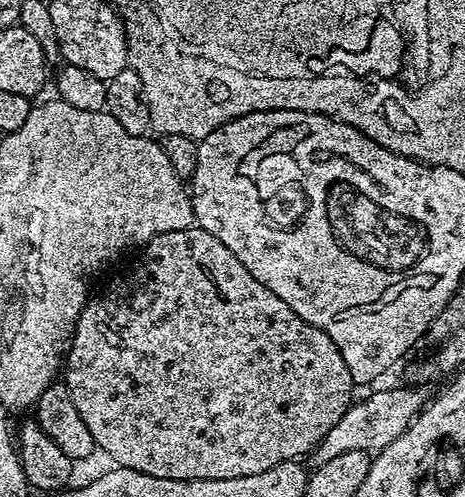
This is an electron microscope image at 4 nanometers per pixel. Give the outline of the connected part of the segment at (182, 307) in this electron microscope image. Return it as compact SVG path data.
M193 227L163 233L143 246L139 253L140 262L133 267L129 277L120 277L110 282L97 297L96 294L89 296L66 350L66 368L62 373L62 381L68 386L74 407L78 407L78 415L82 415L86 427L90 427L90 435L94 435L97 450L113 457L116 460L113 462L119 468L142 471L158 479L179 481L238 479L246 475L256 477L262 471L270 471L278 463L303 458L303 453L304 456L311 454L326 431L330 431L330 427L342 419L354 401L354 382L346 367L346 359L342 359L342 351L338 351L334 339L330 339L326 331L306 323L306 319L286 307L286 303L282 303L274 291L262 287L262 283L258 283L258 279L254 279L254 275L250 275L242 263L238 263L238 255L234 255L230 247L214 239L214 235L205 229Z

